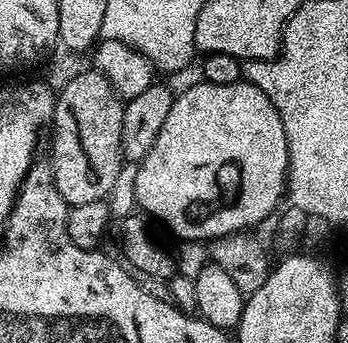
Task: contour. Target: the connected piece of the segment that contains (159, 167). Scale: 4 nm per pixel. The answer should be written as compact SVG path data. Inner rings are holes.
M198 82L174 95L171 114L167 114L167 119L163 121L163 130L159 130L159 138L155 138L155 146L151 146L149 153L139 161L136 168L137 173L133 176L133 196L137 199L138 206L142 208L138 208L142 213L148 214L158 225L160 225L159 223L166 224L175 235L182 236L180 238L182 241L212 242L224 236L233 236L237 232L249 232L267 215L278 211L277 203L286 195L289 175L287 134L283 130L279 110L275 110L275 106L271 106L271 98L267 98L267 94L263 94L263 90L259 90L259 86L248 82L238 82L231 86Z

